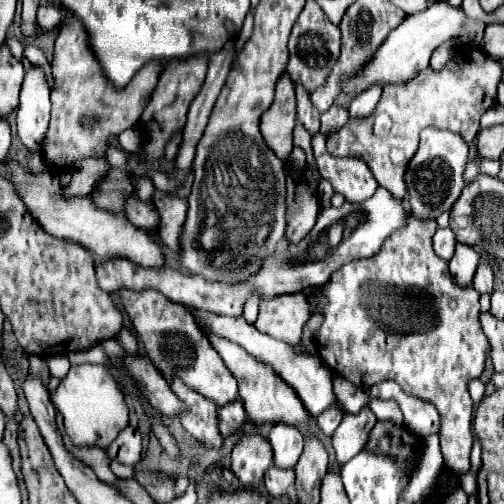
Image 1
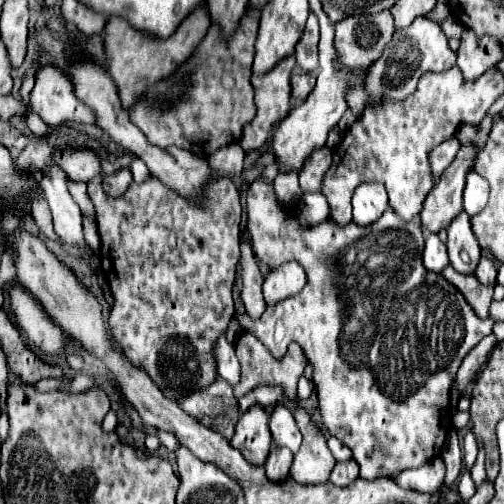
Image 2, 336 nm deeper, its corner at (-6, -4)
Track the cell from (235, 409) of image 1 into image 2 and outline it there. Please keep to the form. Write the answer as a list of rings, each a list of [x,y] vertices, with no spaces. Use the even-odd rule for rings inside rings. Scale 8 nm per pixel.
[[[216,378],[210,386],[200,388],[198,396],[186,396],[178,404],[188,412],[198,412],[198,422],[220,432],[228,440],[234,436],[234,426],[240,418],[238,400],[232,394],[232,386],[224,378]]]

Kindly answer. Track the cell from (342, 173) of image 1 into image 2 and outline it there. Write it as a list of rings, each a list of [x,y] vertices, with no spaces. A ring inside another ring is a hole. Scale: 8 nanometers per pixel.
[[[370,182],[370,184],[358,186],[352,198],[354,198],[352,200],[354,222],[358,226],[368,226],[368,224],[376,222],[388,208],[388,194],[380,182]]]

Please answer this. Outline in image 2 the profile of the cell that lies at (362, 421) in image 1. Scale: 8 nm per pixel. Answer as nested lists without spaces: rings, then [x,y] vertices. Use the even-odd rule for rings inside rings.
[[[354,460],[350,462],[338,462],[330,474],[330,482],[334,486],[348,486],[358,478],[358,464]]]

